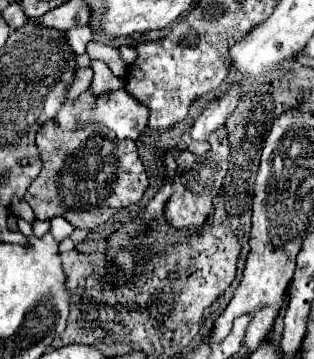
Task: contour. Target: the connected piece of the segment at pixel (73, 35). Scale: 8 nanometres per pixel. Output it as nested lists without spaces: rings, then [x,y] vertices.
[[[73,27],[63,31],[65,35],[65,43],[71,47],[71,51],[75,55],[83,55],[85,53],[85,45],[93,39],[93,29],[91,27]]]

